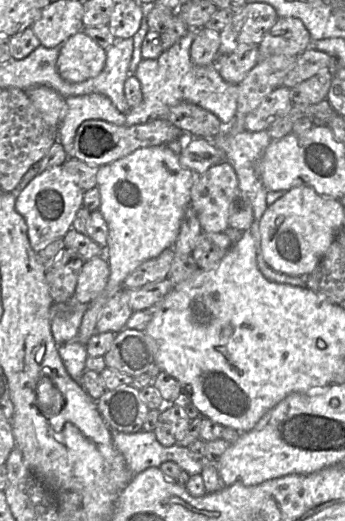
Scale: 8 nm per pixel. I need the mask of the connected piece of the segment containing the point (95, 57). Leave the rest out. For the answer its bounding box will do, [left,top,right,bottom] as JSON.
[57,32,106,83]

